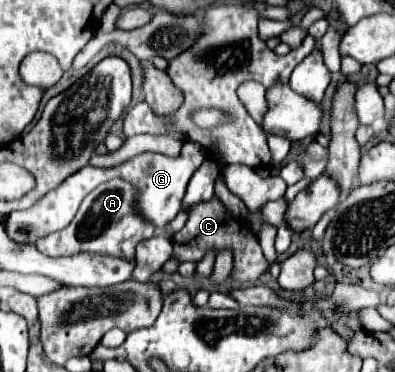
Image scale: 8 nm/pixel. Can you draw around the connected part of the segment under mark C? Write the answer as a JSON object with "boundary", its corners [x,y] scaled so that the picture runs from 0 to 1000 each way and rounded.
{"boundary":[[[542,524],[532,540],[466,556],[466,567],[476,573],[471,605],[466,605],[451,626],[441,626],[441,632],[430,637],[430,653],[435,653],[435,664],[441,664],[435,696],[446,696],[451,707],[466,707],[466,702],[501,707],[501,702],[516,696],[516,685],[522,685],[532,669],[542,669],[547,680],[557,680],[557,675],[567,675],[567,669],[582,669],[582,675],[587,675],[587,691],[592,691],[592,718],[587,718],[582,745],[597,750],[597,755],[608,755],[608,761],[648,755],[648,750],[684,718],[684,707],[678,707],[673,691],[663,685],[653,637],[633,621],[628,589],[592,583],[592,573],[587,573],[547,524]]]}

